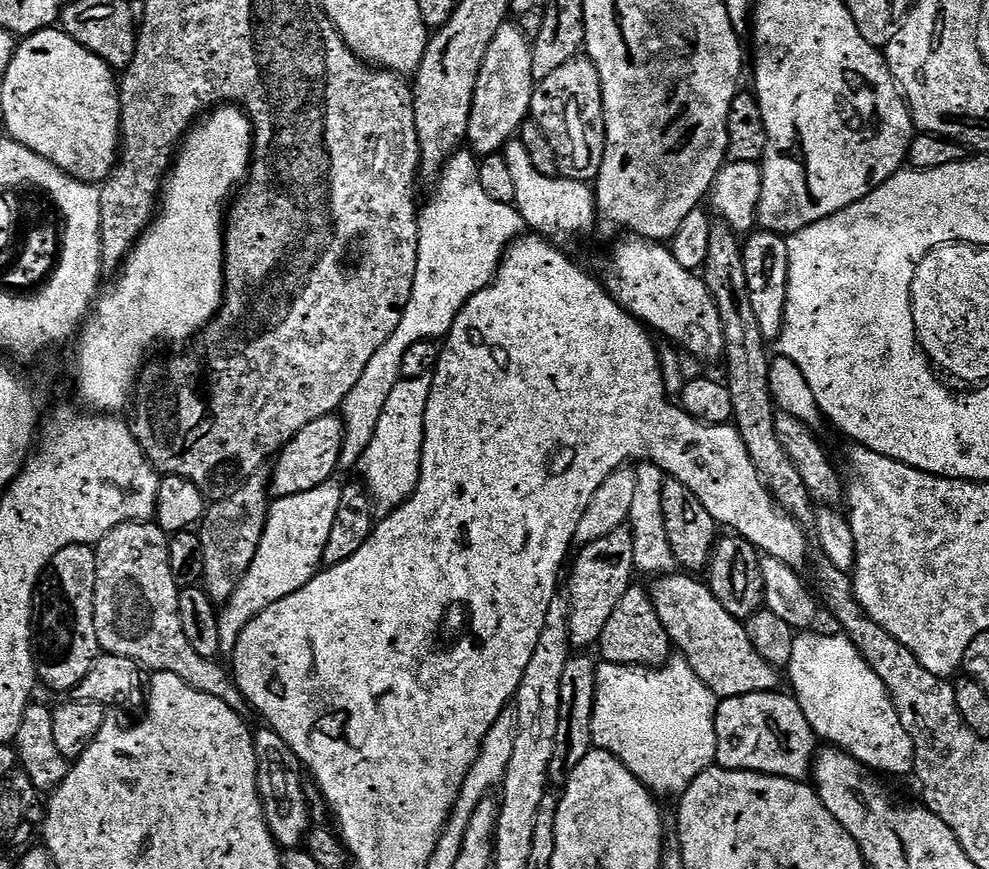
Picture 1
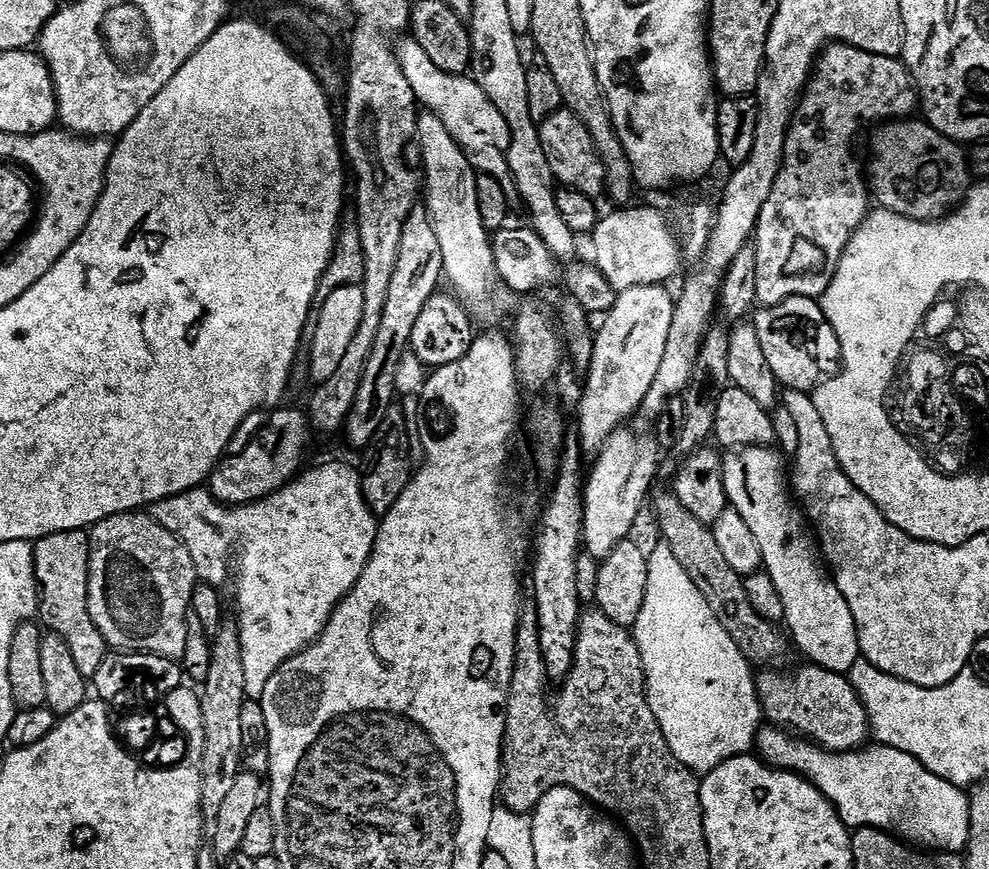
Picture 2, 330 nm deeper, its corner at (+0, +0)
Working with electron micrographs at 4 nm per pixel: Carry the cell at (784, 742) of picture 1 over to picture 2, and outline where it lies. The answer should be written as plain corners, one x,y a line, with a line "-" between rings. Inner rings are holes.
766,726
757,737
756,750
765,763
812,779
835,806
849,829
878,828
928,850
963,853
972,836
972,802
961,785
951,784
926,770
918,758
879,742
855,752
827,752
810,740

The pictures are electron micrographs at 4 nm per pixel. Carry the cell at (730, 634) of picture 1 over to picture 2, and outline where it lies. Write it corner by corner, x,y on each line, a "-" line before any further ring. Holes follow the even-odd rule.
805,663
805,668
796,668
793,672
768,672
772,670
764,670
756,676
756,689
760,695
760,707
766,713
773,725
783,726
785,729
791,730
793,733
799,734
801,737
807,738
813,744
818,744
827,752
855,752
857,748
865,747
870,740
870,725
868,723
868,711
864,708
864,703
860,700
860,695
854,690
851,679
847,675
831,672
825,668
818,668
815,664

